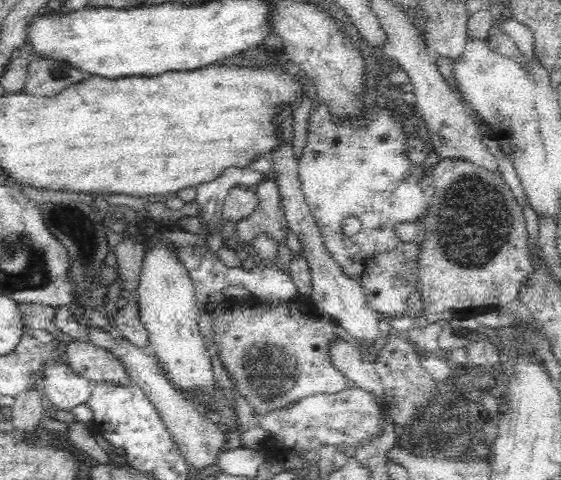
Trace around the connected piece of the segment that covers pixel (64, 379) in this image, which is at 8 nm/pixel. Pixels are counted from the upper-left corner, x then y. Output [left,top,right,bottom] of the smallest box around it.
[43,364,93,413]

